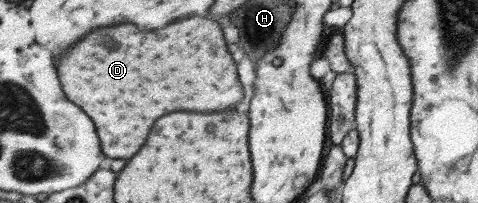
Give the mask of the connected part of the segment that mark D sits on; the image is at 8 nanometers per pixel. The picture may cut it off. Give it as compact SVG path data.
M186 18L162 30L142 32L132 24L86 34L57 62L62 88L96 124L108 161L132 158L146 142L154 122L176 110L220 112L242 100L236 64L226 50L218 22Z

